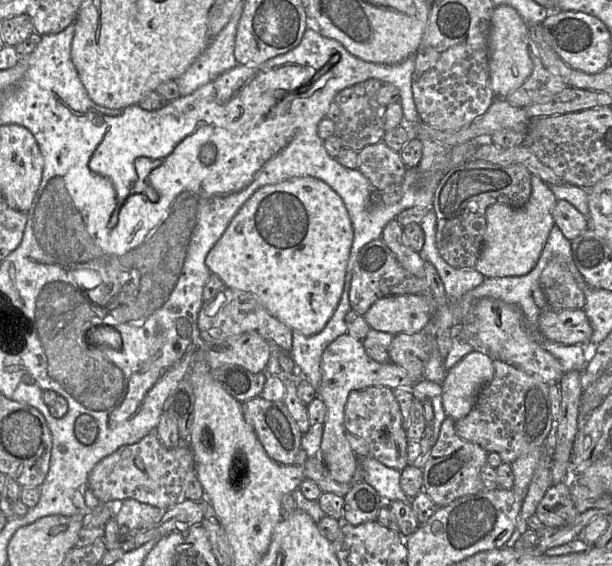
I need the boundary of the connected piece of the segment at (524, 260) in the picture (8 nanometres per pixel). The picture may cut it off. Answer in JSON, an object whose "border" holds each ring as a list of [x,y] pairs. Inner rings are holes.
{"border":[[[531,176],[531,195],[521,208],[496,203],[486,210],[484,244],[474,268],[485,278],[523,276],[537,264],[541,252],[555,225],[553,209],[556,197],[549,185],[539,177]]]}

